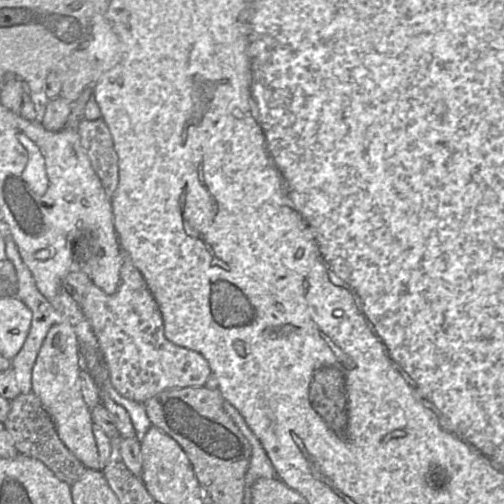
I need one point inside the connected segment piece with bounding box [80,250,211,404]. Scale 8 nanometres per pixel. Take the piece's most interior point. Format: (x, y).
(141, 361)

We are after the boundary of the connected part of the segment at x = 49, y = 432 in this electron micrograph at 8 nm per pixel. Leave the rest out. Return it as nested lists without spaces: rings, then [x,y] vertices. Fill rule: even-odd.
[[[32,391],[20,393],[10,401],[10,411],[3,424],[9,432],[19,454],[40,460],[61,481],[72,485],[85,471],[86,467],[60,439],[53,419],[43,407],[40,399]]]

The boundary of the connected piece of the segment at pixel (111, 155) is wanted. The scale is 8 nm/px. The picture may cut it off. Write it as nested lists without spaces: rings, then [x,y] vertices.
[[[82,119],[78,125],[81,145],[99,177],[106,195],[111,199],[119,182],[118,156],[111,132],[103,119]]]

